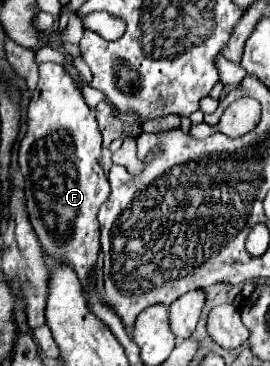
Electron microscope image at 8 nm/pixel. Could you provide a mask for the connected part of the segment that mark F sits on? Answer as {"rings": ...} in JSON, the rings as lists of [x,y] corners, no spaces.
{"rings":[[[40,63],[38,69],[40,81],[28,105],[26,135],[18,149],[18,165],[26,181],[28,215],[46,253],[52,259],[68,261],[86,285],[86,275],[94,271],[100,249],[96,215],[110,195],[110,185],[98,165],[102,135],[68,69],[60,63]]]}

